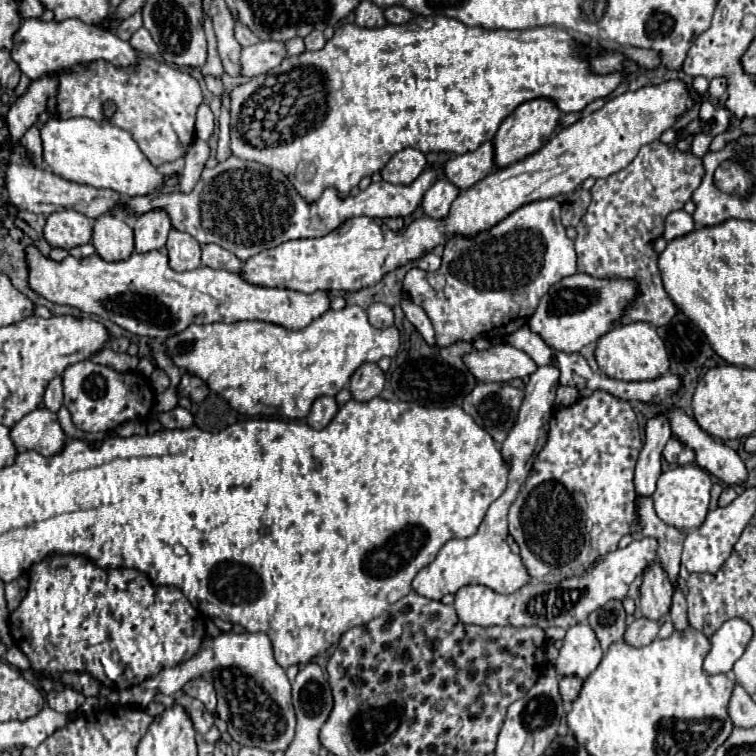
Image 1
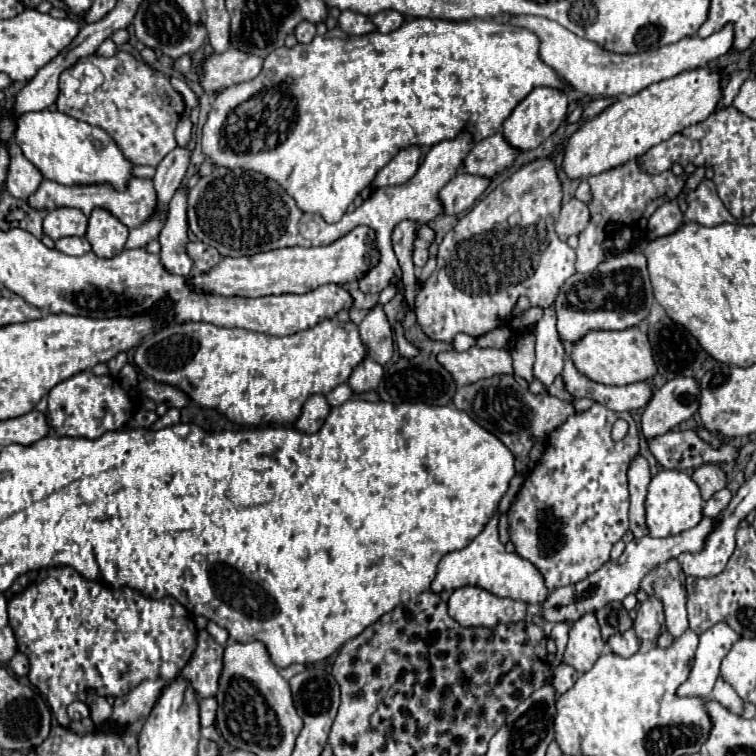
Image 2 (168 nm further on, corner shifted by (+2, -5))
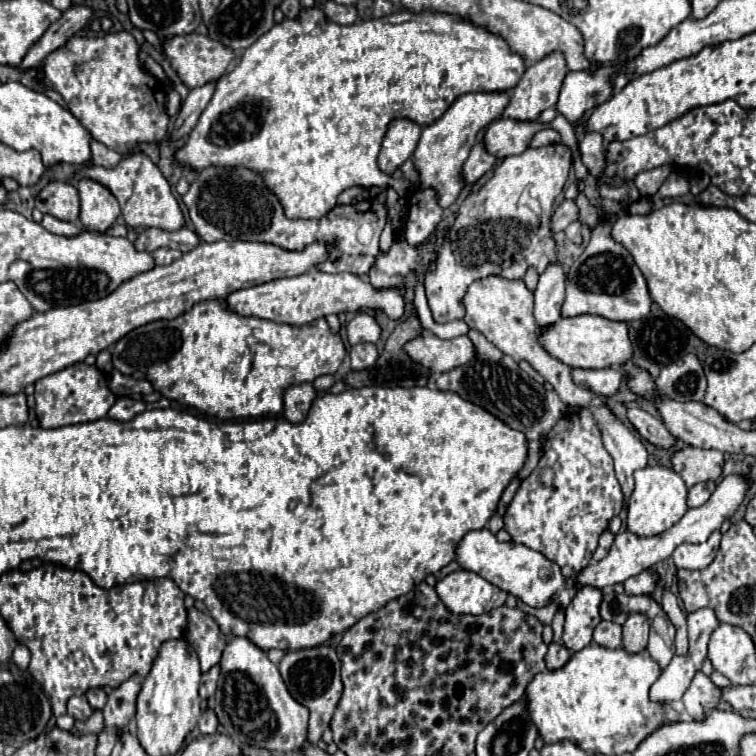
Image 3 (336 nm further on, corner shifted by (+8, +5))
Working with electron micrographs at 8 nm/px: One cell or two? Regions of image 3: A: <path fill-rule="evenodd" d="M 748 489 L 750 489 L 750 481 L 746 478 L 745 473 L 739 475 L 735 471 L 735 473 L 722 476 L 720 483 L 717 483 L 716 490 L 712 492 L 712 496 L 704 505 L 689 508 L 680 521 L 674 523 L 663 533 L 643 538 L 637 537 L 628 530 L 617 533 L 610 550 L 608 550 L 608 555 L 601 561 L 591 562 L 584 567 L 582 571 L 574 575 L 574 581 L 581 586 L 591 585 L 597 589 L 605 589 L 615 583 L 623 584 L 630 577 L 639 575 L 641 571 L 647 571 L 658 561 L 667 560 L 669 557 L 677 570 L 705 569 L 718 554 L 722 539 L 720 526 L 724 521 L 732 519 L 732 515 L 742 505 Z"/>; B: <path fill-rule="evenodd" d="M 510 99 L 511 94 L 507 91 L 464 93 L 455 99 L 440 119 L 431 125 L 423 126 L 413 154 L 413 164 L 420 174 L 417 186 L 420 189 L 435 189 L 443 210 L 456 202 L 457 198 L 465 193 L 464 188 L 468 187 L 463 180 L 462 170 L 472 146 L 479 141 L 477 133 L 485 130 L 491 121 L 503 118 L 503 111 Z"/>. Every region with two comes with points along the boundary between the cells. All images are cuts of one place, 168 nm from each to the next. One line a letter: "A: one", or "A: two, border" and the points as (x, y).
A: two, border (719, 530), (715, 530), (703, 542), (683, 542), (671, 553), (671, 556)
B: one

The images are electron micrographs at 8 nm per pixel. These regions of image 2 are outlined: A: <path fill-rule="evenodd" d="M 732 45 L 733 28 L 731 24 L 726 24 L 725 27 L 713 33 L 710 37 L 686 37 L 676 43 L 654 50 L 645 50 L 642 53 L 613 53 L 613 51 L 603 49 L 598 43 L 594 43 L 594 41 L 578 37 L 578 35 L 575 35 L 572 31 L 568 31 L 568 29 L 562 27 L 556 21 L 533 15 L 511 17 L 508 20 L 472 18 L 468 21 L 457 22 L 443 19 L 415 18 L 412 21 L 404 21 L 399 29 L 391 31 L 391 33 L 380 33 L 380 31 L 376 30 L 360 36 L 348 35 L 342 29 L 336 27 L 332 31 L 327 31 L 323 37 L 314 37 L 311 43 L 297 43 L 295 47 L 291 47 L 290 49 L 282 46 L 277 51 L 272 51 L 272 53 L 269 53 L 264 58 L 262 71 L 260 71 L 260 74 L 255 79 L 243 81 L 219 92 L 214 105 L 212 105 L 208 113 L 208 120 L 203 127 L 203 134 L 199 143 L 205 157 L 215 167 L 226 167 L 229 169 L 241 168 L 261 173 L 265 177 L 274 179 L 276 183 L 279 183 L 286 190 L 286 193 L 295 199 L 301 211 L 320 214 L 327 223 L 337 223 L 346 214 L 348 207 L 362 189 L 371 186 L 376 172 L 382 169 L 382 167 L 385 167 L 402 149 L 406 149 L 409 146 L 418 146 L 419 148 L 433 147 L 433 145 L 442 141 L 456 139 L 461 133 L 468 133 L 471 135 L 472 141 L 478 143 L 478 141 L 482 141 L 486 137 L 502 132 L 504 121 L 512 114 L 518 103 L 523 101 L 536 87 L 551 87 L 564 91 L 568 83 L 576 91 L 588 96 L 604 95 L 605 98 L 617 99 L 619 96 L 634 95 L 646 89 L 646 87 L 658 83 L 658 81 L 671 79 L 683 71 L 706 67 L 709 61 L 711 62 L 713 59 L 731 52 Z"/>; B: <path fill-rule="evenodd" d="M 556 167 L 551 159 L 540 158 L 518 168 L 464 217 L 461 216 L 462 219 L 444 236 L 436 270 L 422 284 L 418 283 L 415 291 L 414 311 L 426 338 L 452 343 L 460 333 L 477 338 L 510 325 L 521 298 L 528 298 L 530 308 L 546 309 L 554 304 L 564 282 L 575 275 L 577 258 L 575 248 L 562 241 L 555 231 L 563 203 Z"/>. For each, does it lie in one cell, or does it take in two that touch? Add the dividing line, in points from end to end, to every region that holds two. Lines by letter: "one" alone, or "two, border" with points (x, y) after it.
A: two, border (506, 20), (512, 24), (529, 28), (536, 35), (539, 40), (539, 56), (567, 82)
B: one

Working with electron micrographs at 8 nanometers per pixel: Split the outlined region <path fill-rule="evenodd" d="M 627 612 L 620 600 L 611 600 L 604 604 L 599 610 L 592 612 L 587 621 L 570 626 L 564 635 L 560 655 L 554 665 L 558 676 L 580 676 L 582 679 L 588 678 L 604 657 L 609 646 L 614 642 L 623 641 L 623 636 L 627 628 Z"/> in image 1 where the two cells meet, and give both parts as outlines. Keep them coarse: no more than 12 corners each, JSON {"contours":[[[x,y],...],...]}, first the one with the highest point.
{"contours":[[[608,601],[588,616],[602,651],[623,641],[627,612]],[[588,621],[567,629],[558,676],[588,678],[604,657]]]}

